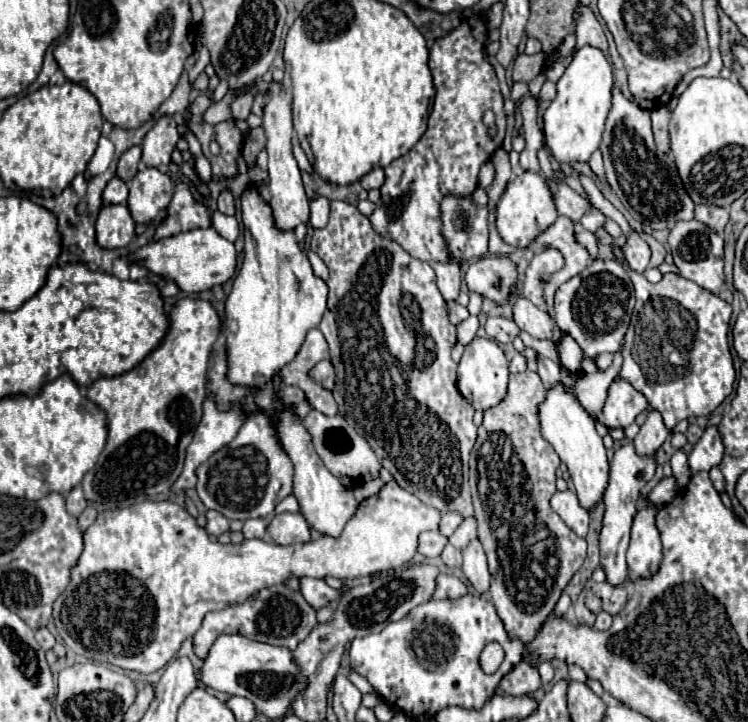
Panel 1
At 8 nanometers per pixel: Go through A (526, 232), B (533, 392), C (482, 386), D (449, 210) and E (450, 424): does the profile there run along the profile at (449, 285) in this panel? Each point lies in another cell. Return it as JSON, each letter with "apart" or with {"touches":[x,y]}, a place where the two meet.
{"A":"apart","B":"apart","C":"apart","D":{"touches":[456,262]},"E":{"touches":[436,282]}}

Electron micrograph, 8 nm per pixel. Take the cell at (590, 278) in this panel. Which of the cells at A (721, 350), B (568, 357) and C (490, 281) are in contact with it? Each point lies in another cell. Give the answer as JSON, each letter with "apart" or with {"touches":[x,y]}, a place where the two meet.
{"A":{"touches":[634,295]},"B":{"touches":[577,342]},"C":"apart"}

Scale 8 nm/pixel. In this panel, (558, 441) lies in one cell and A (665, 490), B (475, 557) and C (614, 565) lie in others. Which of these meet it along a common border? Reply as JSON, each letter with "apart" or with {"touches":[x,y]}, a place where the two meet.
{"A":"apart","B":"apart","C":{"touches":[608,481]}}

